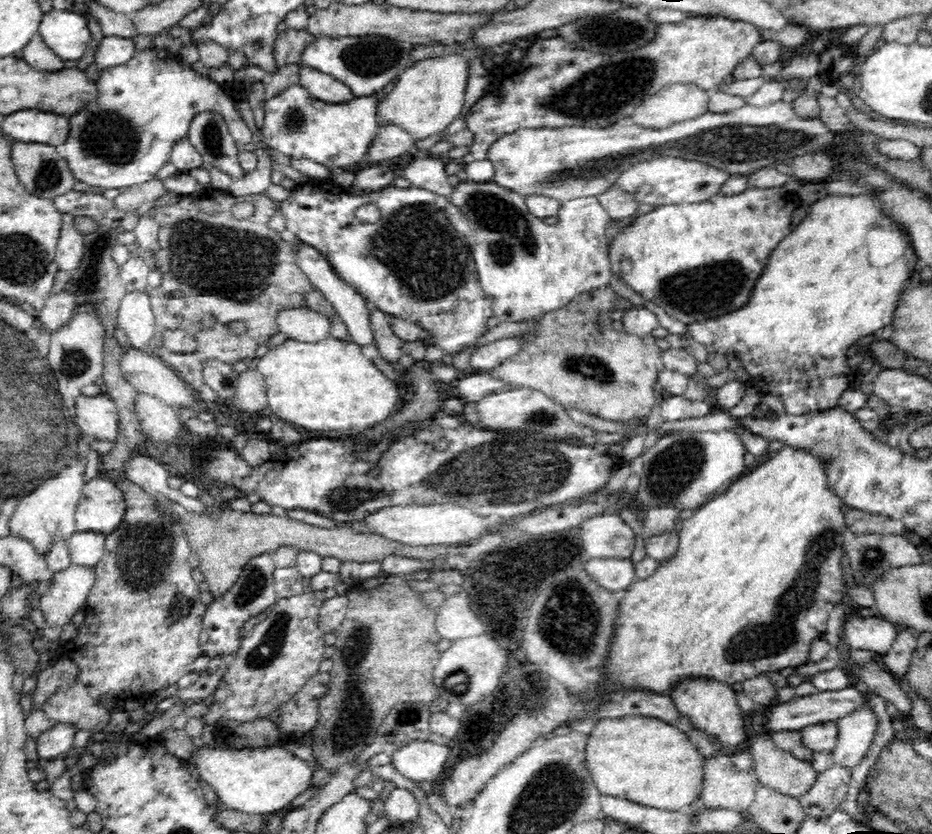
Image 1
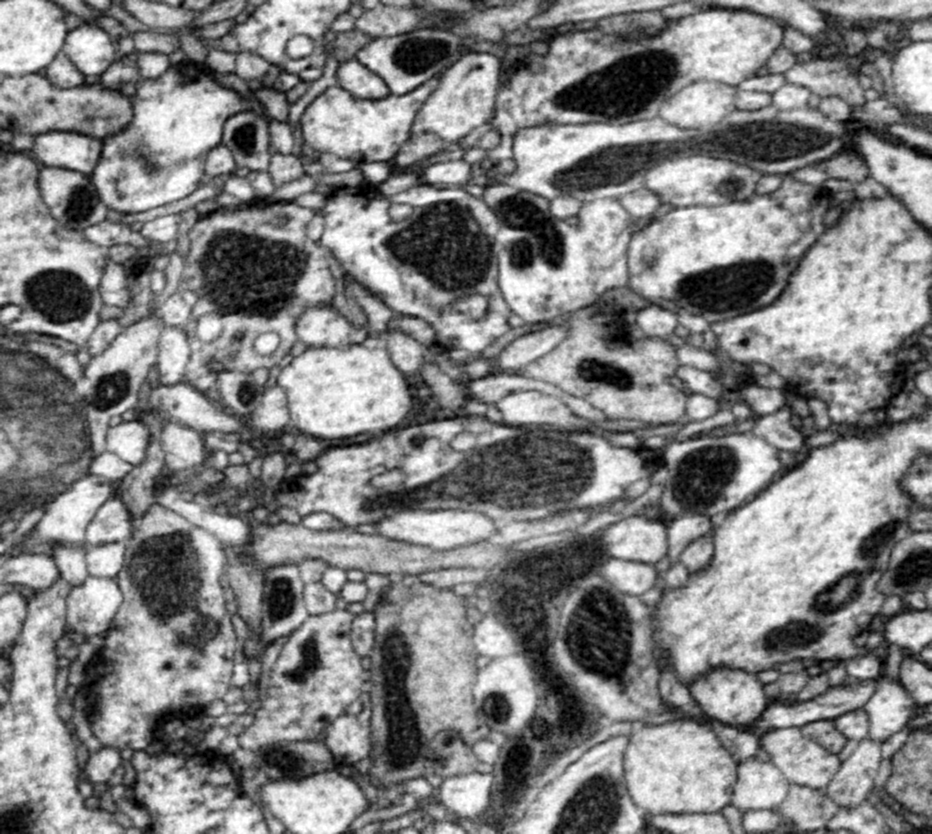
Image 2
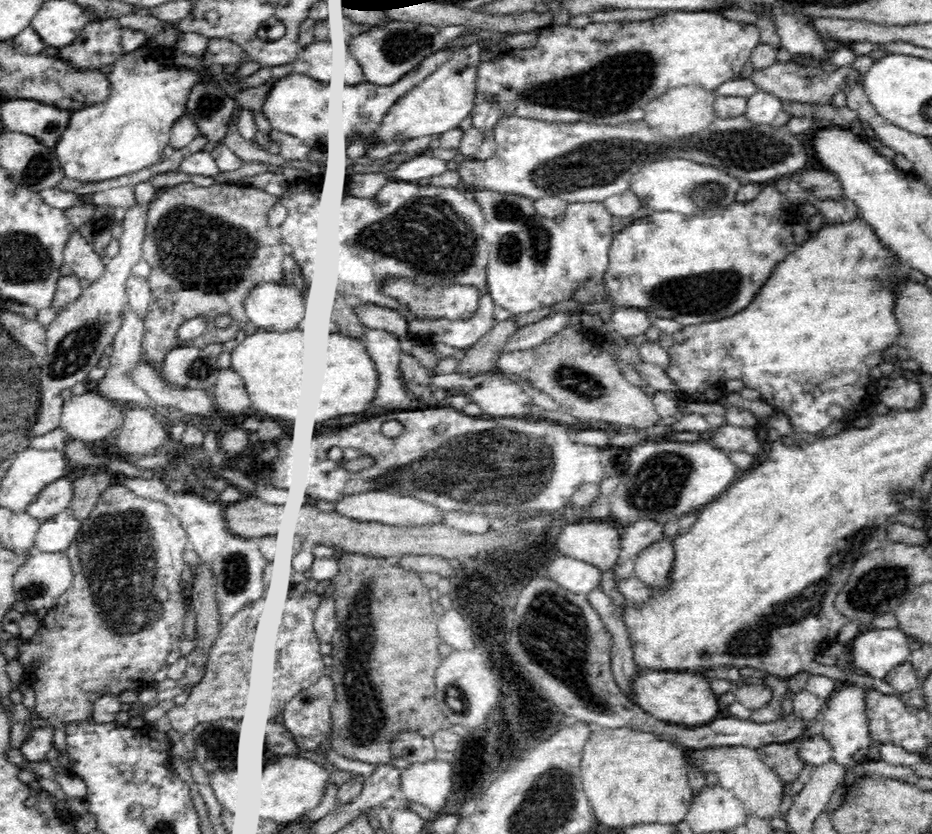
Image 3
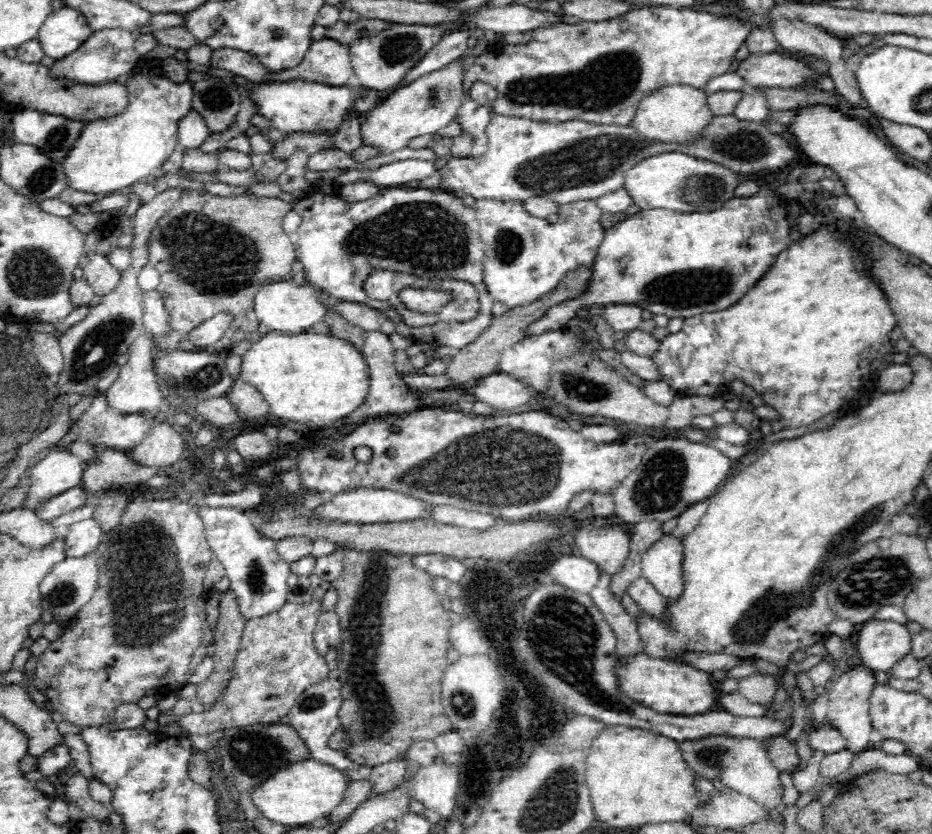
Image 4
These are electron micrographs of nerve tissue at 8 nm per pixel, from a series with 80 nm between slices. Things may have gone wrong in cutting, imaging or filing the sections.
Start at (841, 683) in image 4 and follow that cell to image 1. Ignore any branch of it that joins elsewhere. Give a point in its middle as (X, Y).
(857, 731)

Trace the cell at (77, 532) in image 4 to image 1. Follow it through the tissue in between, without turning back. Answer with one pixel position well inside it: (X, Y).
(86, 549)

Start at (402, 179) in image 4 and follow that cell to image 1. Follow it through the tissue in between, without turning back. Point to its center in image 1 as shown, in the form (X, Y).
(427, 172)

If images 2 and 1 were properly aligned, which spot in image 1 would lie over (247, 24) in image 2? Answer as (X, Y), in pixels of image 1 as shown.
(211, 18)

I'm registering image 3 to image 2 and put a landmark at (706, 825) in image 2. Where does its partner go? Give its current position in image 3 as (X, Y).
(658, 833)

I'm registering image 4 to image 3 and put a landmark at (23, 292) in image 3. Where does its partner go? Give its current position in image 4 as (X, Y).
(33, 301)

